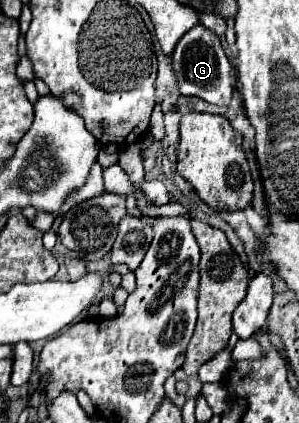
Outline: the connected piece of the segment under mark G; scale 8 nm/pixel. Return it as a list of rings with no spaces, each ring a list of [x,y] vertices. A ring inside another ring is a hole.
[[[196,25],[190,29],[174,47],[172,53],[172,69],[178,79],[178,91],[182,95],[194,95],[208,103],[216,105],[228,105],[232,99],[232,81],[230,81],[230,61],[224,55],[224,49],[218,41],[220,37],[214,35],[210,29]]]

